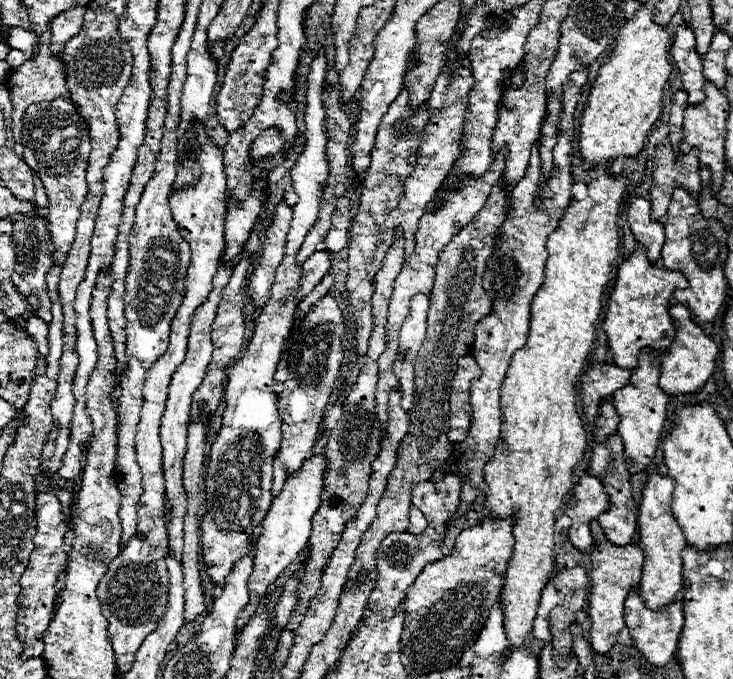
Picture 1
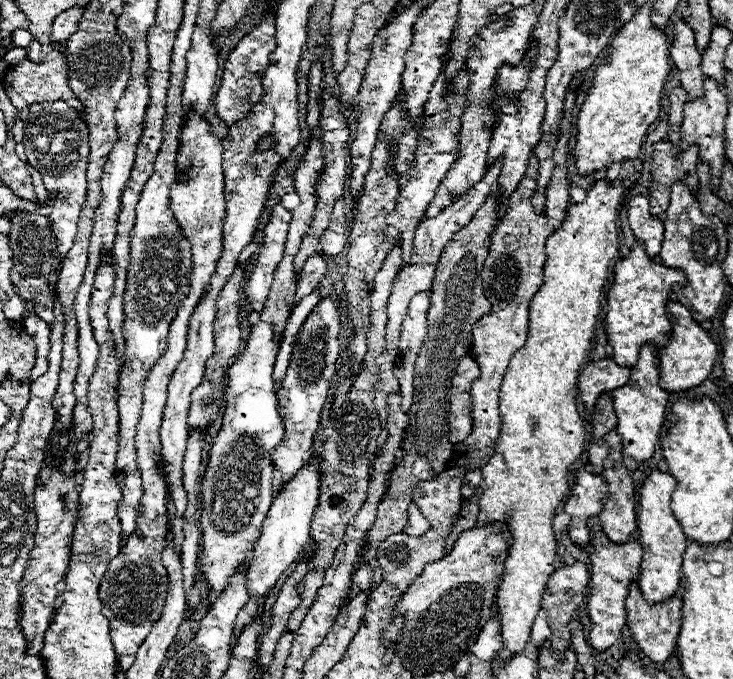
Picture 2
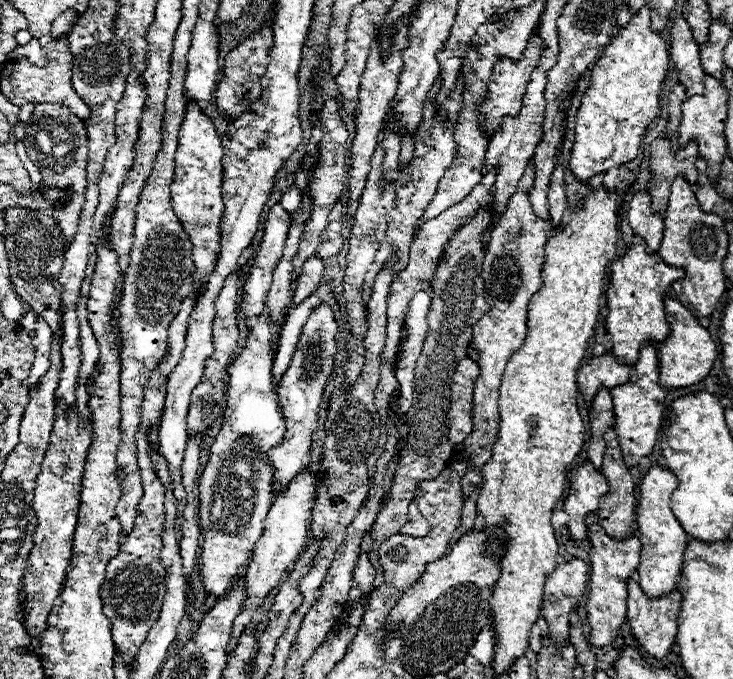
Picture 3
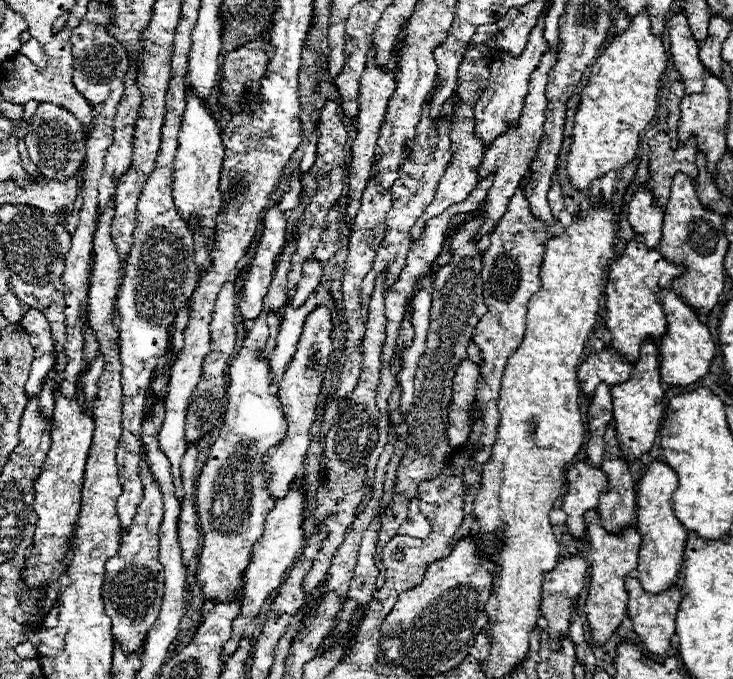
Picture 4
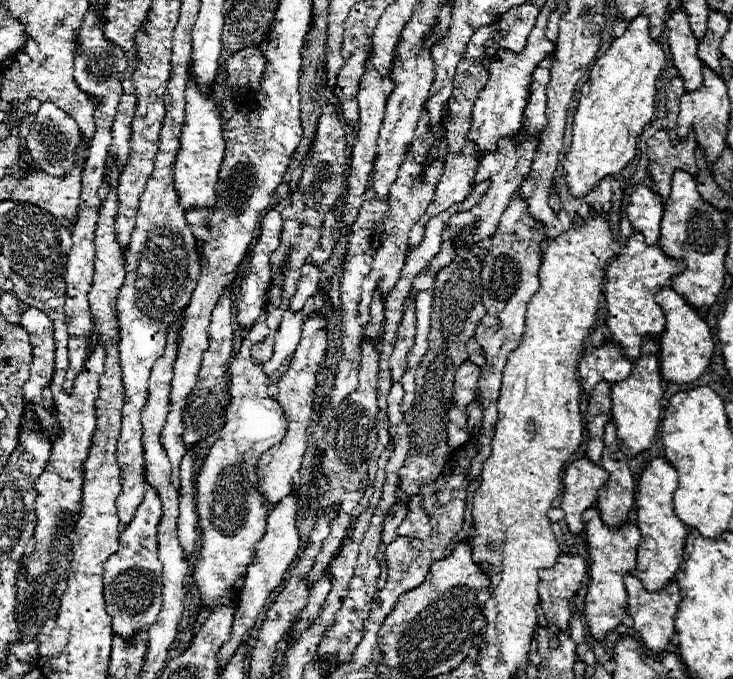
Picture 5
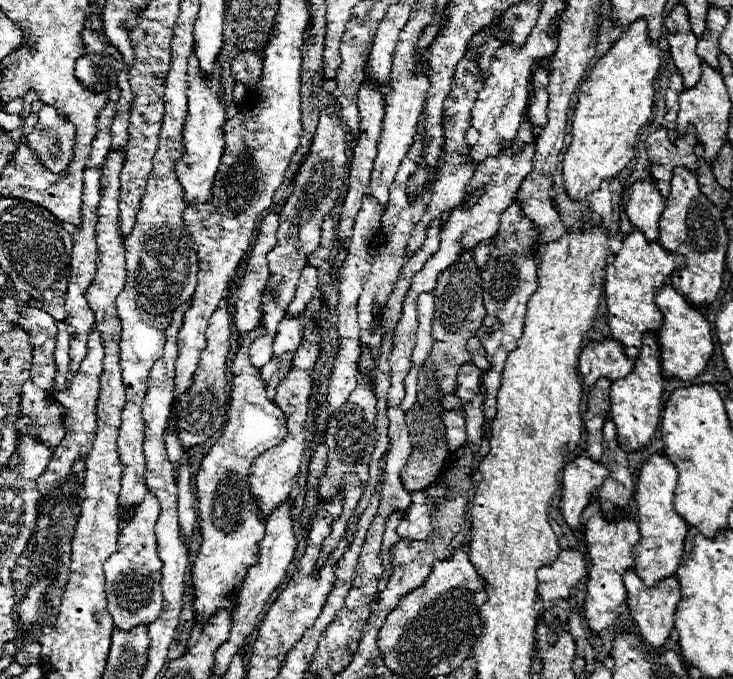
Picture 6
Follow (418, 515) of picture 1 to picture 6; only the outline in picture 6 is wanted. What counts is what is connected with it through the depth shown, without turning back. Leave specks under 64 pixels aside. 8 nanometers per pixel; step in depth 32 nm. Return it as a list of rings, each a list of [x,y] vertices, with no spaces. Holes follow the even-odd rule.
[[[432,488],[430,492],[418,490],[412,492],[412,504],[404,516],[404,520],[400,522],[400,526],[396,528],[400,538],[408,538],[408,540],[426,540],[432,532],[432,514],[430,508],[426,506],[426,496],[438,498],[444,494],[444,488]]]

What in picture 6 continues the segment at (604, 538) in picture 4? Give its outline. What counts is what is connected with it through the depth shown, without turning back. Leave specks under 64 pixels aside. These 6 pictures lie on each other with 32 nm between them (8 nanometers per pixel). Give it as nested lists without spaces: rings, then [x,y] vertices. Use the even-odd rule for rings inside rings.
[[[596,498],[582,512],[582,526],[584,526],[586,548],[588,548],[588,578],[590,578],[588,590],[586,590],[584,620],[588,622],[588,628],[592,630],[592,634],[600,636],[602,630],[612,628],[618,622],[618,608],[626,602],[626,588],[624,588],[622,576],[626,570],[634,568],[636,564],[632,550],[640,540],[640,530],[630,516],[620,518],[614,524],[606,522]]]

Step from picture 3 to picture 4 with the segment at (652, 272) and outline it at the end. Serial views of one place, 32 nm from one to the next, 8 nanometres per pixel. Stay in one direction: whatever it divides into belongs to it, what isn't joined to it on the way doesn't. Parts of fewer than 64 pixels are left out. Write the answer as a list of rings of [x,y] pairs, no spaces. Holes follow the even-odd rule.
[[[642,238],[630,242],[624,248],[624,254],[610,264],[608,284],[606,284],[606,328],[612,334],[612,348],[630,364],[634,364],[640,356],[640,346],[644,340],[660,340],[666,334],[666,316],[662,304],[656,302],[656,296],[672,284],[674,278],[682,276],[682,266],[670,264],[662,260],[658,250],[650,250]]]

